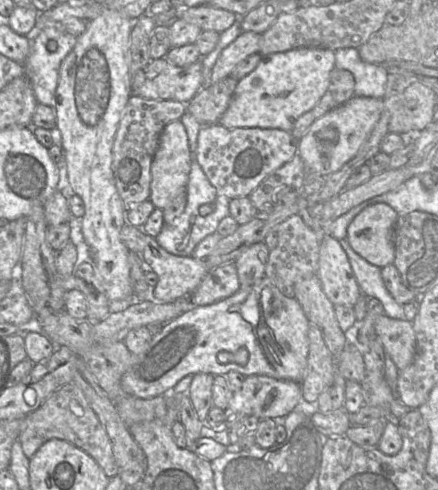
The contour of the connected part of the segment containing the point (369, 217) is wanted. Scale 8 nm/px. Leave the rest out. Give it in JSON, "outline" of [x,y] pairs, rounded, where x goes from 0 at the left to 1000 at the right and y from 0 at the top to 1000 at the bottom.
{"outline":[[[886,416],[842,418],[797,457],[792,490],[806,510],[842,537],[865,547],[897,539],[906,447],[909,435]]]}

